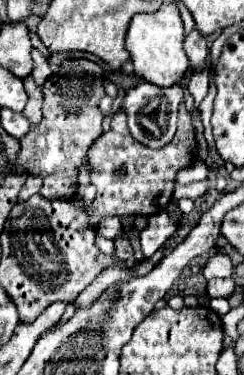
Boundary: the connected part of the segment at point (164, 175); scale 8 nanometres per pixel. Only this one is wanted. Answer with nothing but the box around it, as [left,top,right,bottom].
[87,111,197,229]

